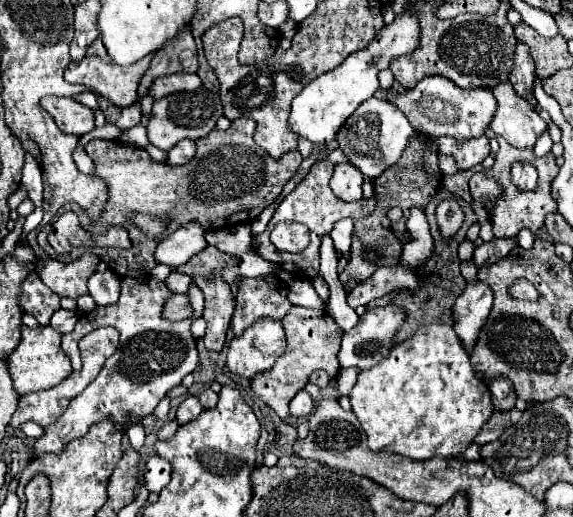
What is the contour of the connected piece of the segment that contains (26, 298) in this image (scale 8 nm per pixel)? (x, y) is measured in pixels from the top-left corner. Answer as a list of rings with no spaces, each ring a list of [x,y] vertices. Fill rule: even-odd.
[[[31,271],[25,277],[25,283],[21,283],[21,297],[19,297],[19,307],[33,315],[39,325],[49,325],[51,315],[59,309],[61,297],[53,293],[39,277],[37,271]]]

